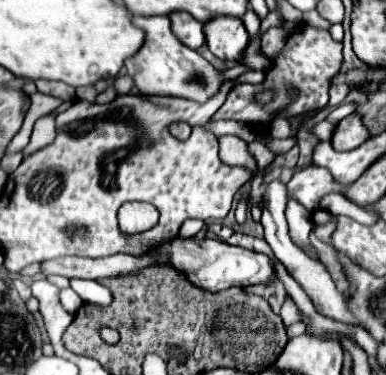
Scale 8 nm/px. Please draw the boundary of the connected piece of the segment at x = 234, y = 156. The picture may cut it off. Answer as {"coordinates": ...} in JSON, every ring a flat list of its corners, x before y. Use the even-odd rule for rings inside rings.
{"coordinates":[[221,136,219,138,219,152,223,156,223,162,227,162,231,166,249,168,252,173,251,179,259,173,257,160,249,152,249,146,245,140,241,140,237,136]]}

